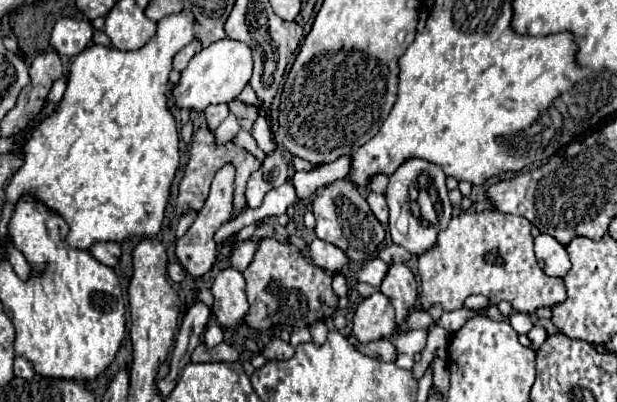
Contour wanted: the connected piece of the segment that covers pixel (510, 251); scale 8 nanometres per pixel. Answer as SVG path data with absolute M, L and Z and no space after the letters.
M491 209L453 217L449 227L437 235L437 243L419 255L419 279L419 305L423 311L433 305L441 305L443 311L461 309L469 295L489 295L493 305L509 301L521 313L555 307L567 299L563 279L547 277L537 265L531 223L525 217Z

